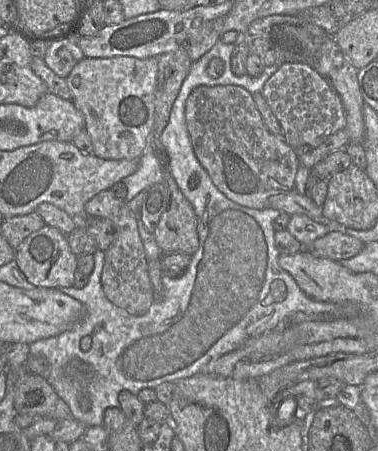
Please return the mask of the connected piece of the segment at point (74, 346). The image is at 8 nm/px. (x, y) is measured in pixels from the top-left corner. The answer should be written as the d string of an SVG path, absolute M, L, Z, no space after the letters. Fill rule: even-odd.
M218 41L212 49L192 63L173 103L169 121L160 136L161 150L167 158L165 163L168 165L168 172L175 179L183 195L192 204L198 219L199 246L191 256L191 261L186 270L176 278L162 274L163 297L155 299L144 314L132 315L114 305L105 296L100 279L105 251L97 249L93 254L93 270L83 288L78 289L74 286L57 288L82 303L82 315L68 330L61 334L29 344L31 355L43 356L50 364L50 375L46 379L48 383L68 405L73 418L88 427L102 426L107 408L120 408L118 395L122 390L128 390L137 395L144 388L154 389L163 382L173 382L191 377L202 372L213 360L240 347L249 338L288 325L289 317L295 312L301 311L310 315L328 316L330 318L361 315L361 311L357 311L357 307L353 304L324 302L307 296L291 274L279 265L281 254L275 246L273 221L281 212L270 207L263 209L248 208L231 201L214 185L194 153L185 119L185 104L189 94L199 86L227 85L242 87L250 94L259 93L262 91L265 82L280 66L276 63L273 66L264 67L263 72L258 77L251 77L248 74L236 76L231 70L231 56L234 49L235 44L225 44ZM215 58L222 60L223 71L218 77L210 77L207 73L207 67L209 62ZM86 336L91 338L91 345L88 350L82 350L80 341ZM73 359L87 362L95 369L95 376L88 386L88 394L91 400L89 410L81 408L74 388L68 383L68 378L64 375L65 366Z

